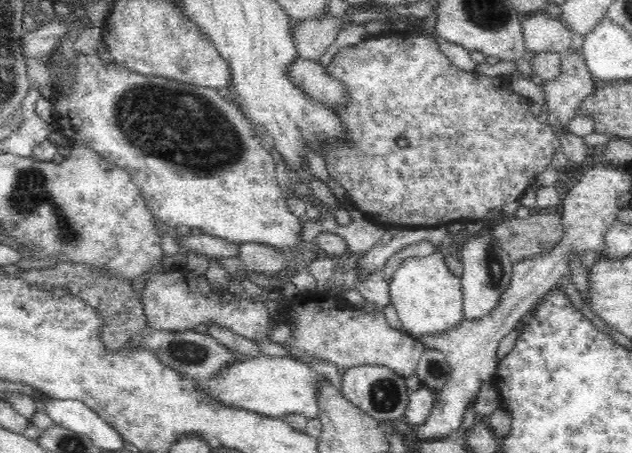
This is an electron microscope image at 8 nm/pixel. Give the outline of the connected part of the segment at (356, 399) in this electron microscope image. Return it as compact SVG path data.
M378 365L345 368L345 371L340 374L340 391L347 402L357 406L380 423L392 423L394 419L403 418L410 395L405 386L405 378L399 377L395 371L391 371L388 367L379 367Z

